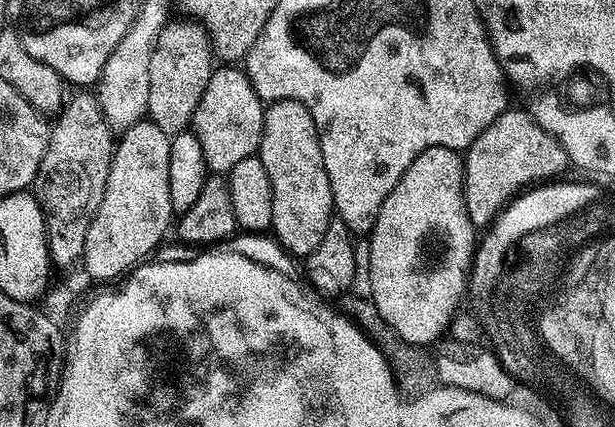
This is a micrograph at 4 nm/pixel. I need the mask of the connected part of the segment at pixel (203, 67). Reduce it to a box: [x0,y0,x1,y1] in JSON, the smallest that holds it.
[148,19,216,135]

